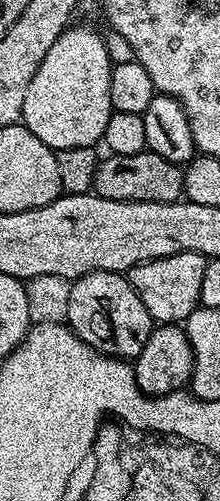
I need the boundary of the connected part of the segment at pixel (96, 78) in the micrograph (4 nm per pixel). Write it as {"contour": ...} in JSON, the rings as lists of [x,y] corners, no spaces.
{"contour":[[[71,25],[56,37],[52,49],[44,53],[44,61],[40,61],[40,69],[36,69],[36,77],[28,85],[28,93],[24,93],[24,109],[21,122],[44,145],[54,152],[77,147],[94,147],[102,139],[104,129],[108,125],[108,117],[112,114],[110,105],[110,54],[106,48],[103,32],[93,31],[90,27]]]}

